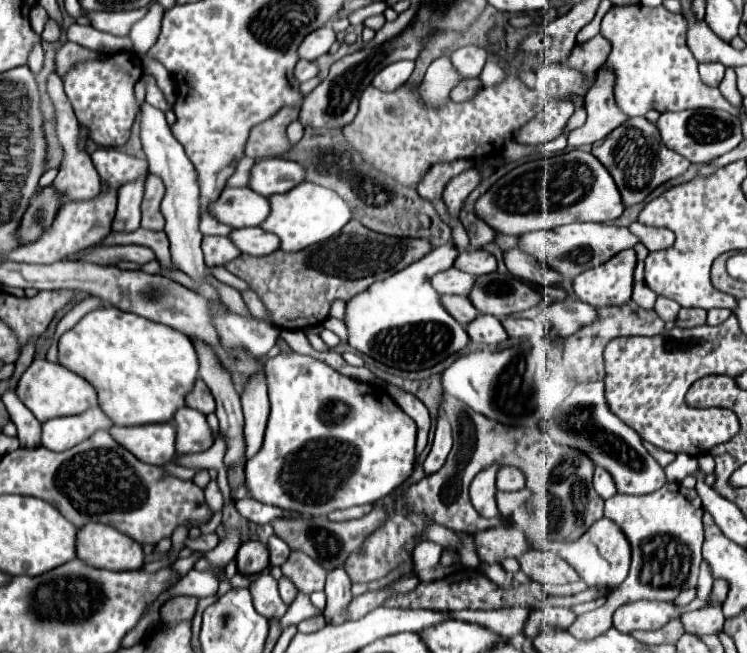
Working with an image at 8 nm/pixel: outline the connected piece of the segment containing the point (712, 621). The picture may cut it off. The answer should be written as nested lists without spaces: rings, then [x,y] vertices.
[[[715,579],[713,583],[713,595],[711,595],[711,603],[705,609],[697,609],[697,611],[689,611],[681,615],[681,623],[685,633],[689,635],[717,635],[723,631],[723,611],[721,605],[727,597],[727,583],[723,579]]]

